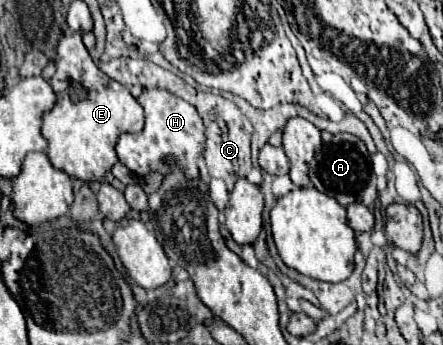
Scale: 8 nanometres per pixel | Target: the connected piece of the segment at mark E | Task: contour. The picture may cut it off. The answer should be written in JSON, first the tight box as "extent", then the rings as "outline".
{"extent":[42,33,144,181],"outline":[[[80,33],[62,35],[58,43],[56,75],[50,85],[56,93],[54,107],[44,113],[42,135],[48,139],[48,157],[54,167],[82,181],[100,179],[116,161],[114,141],[118,133],[138,133],[144,125],[144,111],[132,93],[102,73],[82,43]]]}

